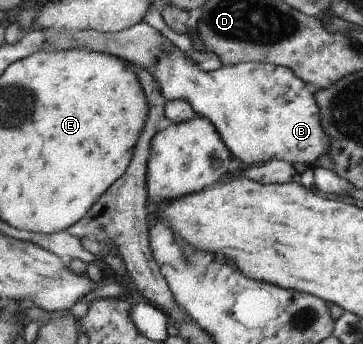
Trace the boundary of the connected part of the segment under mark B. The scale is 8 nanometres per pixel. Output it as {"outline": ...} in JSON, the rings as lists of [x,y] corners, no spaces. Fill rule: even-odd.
{"outline":[[[177,47],[173,52],[161,54],[152,76],[167,101],[187,100],[198,116],[211,119],[234,158],[239,158],[247,166],[280,160],[291,164],[303,163],[310,170],[311,167],[321,166],[318,158],[329,155],[329,150],[332,149],[333,142],[329,142],[329,136],[325,134],[316,95],[305,80],[293,74],[289,67],[248,62],[205,72],[191,58],[187,58],[186,52]]]}

